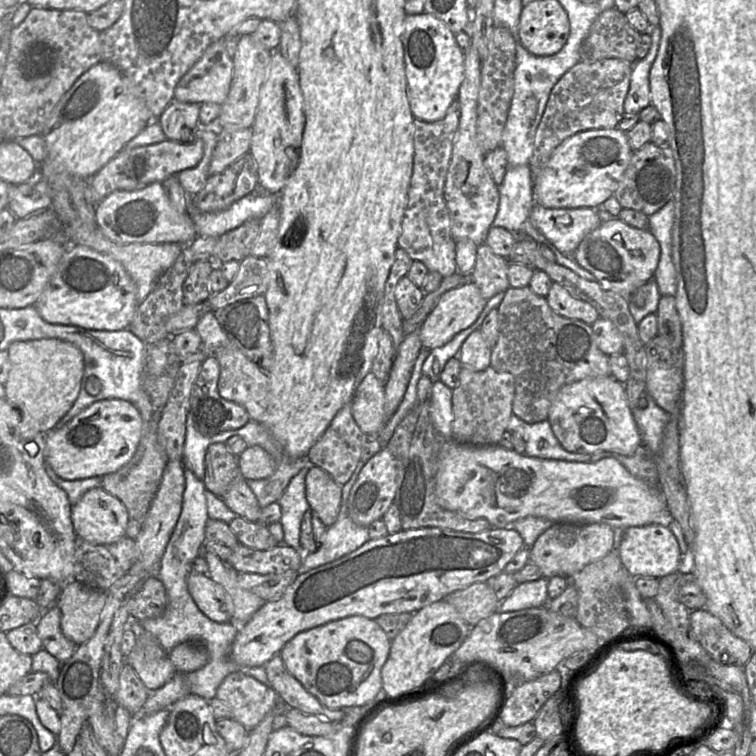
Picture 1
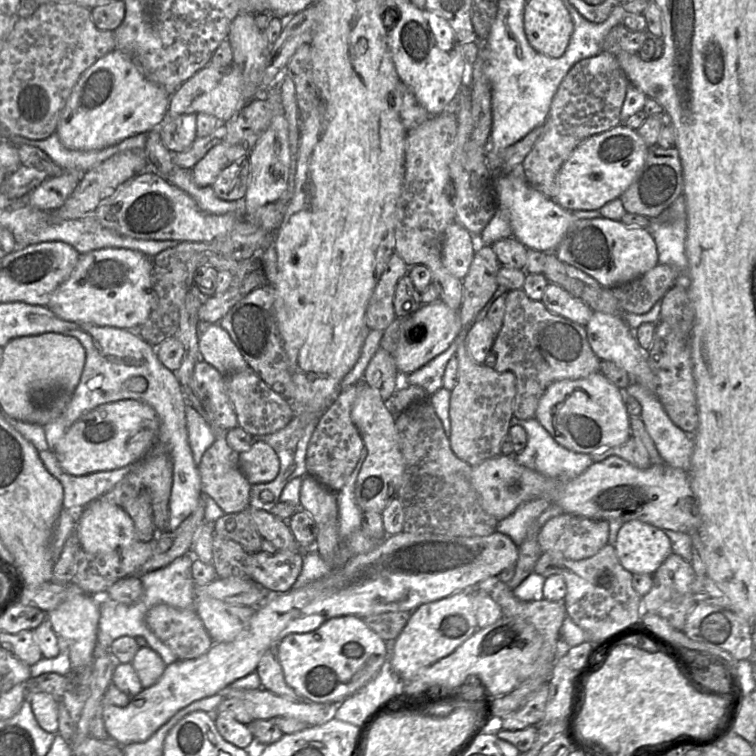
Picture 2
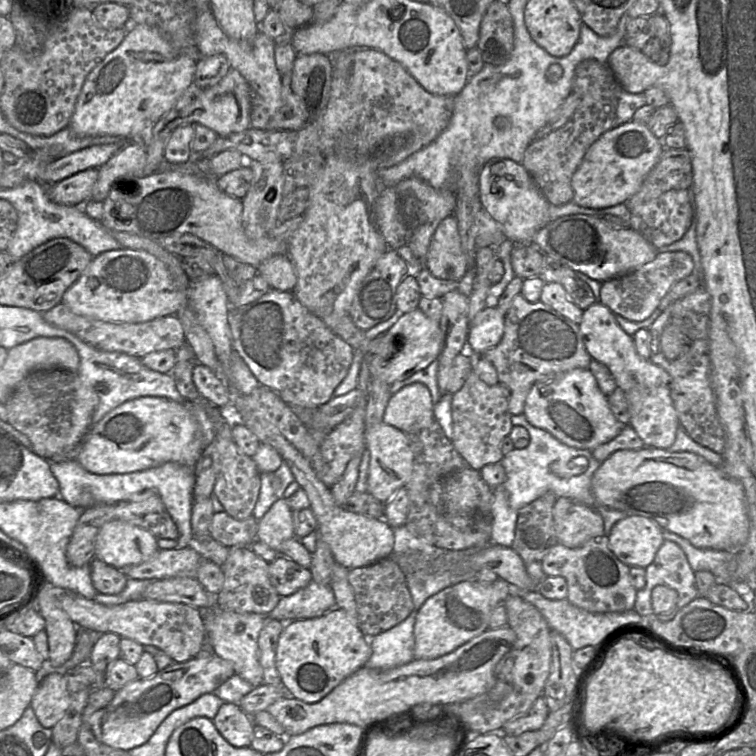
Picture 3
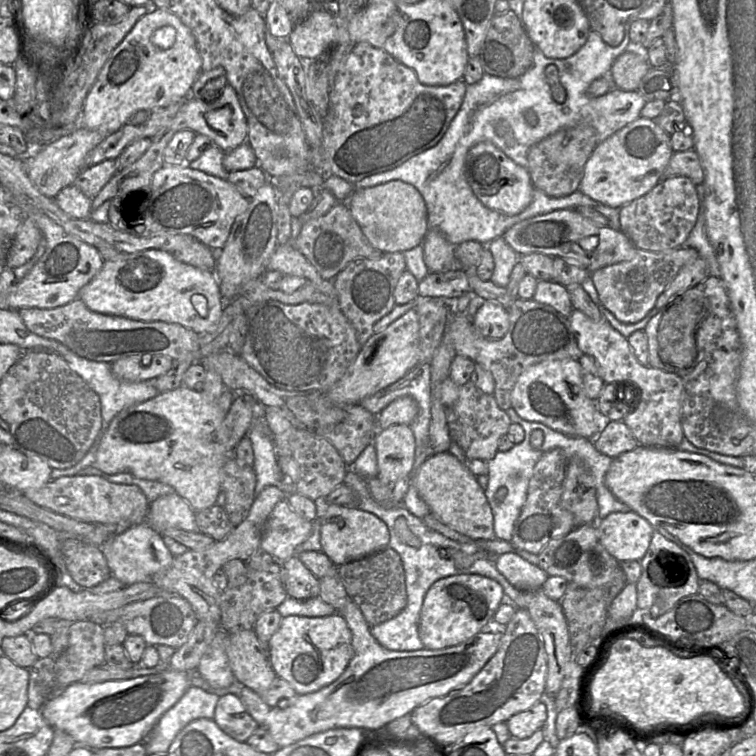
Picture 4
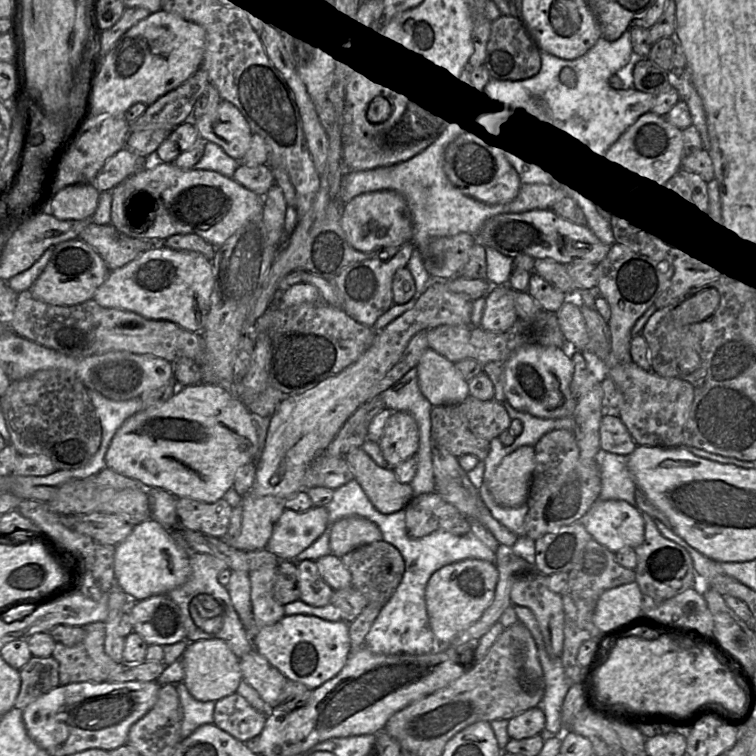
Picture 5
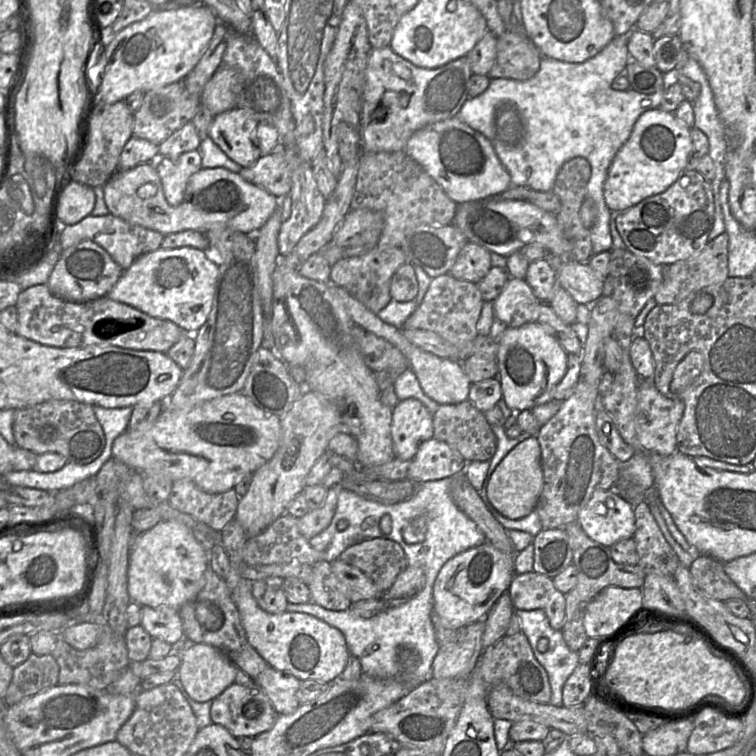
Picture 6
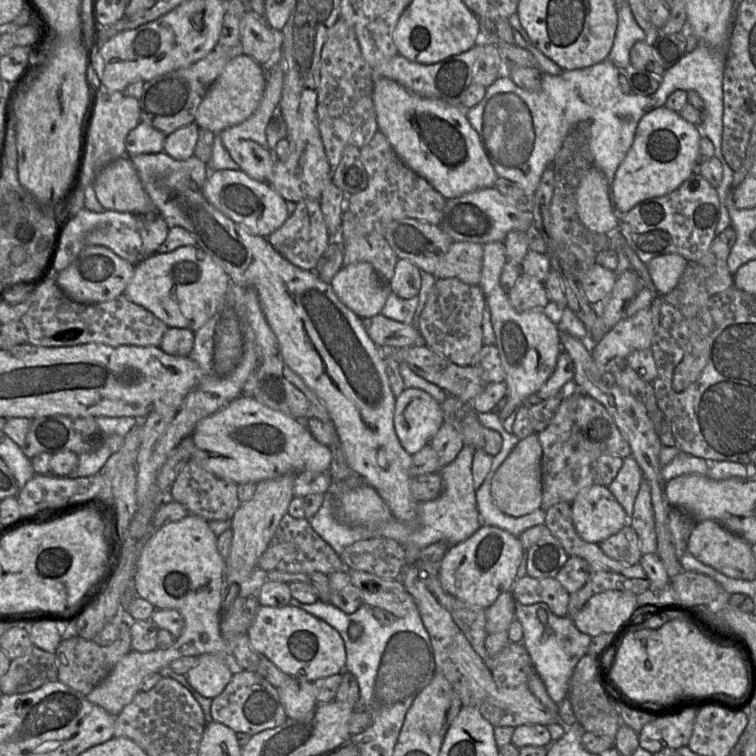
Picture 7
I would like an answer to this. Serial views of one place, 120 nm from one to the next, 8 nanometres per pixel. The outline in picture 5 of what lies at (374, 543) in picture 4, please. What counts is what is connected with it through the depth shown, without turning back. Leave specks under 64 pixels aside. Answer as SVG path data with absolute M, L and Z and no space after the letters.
M351 516L333 524L329 544L331 554L341 558L360 546L381 540L382 533L376 524L365 518Z

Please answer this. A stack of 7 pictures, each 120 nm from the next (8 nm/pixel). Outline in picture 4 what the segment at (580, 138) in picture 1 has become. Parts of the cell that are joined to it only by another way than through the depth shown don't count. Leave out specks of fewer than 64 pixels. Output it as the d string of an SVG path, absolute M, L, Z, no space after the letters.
M640 116L596 145L585 164L578 190L603 205L620 209L662 180L673 153L670 135L654 120Z

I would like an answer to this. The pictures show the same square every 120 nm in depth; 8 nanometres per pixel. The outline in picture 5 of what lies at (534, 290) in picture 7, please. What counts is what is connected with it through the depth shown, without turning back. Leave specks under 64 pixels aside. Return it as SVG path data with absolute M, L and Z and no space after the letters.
M509 284L493 286L486 294L481 327L491 332L505 332L518 318L514 305L514 289Z

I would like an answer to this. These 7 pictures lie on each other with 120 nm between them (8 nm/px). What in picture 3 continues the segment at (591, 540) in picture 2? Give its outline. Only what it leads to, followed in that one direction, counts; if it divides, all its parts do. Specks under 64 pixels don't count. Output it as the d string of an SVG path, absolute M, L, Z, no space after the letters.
M569 498L556 499L553 520L557 542L568 548L578 548L588 540L604 535L600 513Z

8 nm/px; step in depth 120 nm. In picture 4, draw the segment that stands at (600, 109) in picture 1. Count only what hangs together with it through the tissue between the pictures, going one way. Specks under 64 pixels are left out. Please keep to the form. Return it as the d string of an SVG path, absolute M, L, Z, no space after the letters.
M580 124L560 129L532 145L527 154L527 170L534 188L556 198L577 191L585 164L597 144L596 130L591 125Z

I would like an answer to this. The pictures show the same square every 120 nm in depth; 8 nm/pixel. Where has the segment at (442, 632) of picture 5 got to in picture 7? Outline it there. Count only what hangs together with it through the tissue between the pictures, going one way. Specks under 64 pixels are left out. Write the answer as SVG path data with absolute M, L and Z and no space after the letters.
M482 525L467 540L449 546L438 577L450 595L472 606L488 609L502 593L511 592L525 553L518 537L496 526Z

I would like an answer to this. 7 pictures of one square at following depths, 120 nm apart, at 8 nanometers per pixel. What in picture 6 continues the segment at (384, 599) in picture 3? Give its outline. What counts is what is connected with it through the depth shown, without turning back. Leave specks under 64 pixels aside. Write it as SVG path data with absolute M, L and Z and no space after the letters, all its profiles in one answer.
M373 538L355 543L339 556L372 580L380 593L385 593L407 567L404 551L392 540Z

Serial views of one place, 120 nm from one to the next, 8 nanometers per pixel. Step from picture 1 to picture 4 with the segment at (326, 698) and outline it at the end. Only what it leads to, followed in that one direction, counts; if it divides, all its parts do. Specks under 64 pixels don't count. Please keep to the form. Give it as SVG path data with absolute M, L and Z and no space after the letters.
M340 613L326 617L287 616L269 640L267 655L276 676L287 681L298 695L316 692L334 682L353 657L352 634Z

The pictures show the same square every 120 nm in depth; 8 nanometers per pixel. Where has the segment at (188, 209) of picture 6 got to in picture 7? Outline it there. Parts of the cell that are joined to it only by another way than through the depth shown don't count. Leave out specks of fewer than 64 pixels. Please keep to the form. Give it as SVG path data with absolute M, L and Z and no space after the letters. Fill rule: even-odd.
M128 156L118 158L101 169L92 186L105 210L157 214ZM241 170L210 171L203 195L212 206L257 236L266 238L289 217L286 200L276 190L267 182L254 180Z

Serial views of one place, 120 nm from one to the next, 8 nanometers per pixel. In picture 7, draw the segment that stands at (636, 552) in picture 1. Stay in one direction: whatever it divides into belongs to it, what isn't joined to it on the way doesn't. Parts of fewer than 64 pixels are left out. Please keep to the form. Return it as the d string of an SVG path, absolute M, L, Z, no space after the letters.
M605 486L584 488L570 505L575 530L588 543L599 544L629 524L623 507Z

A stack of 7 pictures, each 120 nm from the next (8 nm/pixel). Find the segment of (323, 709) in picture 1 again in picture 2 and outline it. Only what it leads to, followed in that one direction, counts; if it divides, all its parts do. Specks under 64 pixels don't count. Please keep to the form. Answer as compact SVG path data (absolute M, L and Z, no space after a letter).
M278 646L269 648L263 654L255 672L259 675L261 687L265 690L293 702L307 701L286 683L279 661Z

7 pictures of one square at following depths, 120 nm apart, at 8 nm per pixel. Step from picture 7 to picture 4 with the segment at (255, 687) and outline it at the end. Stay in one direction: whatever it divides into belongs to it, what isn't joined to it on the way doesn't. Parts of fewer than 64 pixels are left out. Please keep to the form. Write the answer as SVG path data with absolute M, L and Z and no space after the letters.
M228 693L219 698L214 721L226 735L238 742L247 742L259 726L247 712L237 693Z

